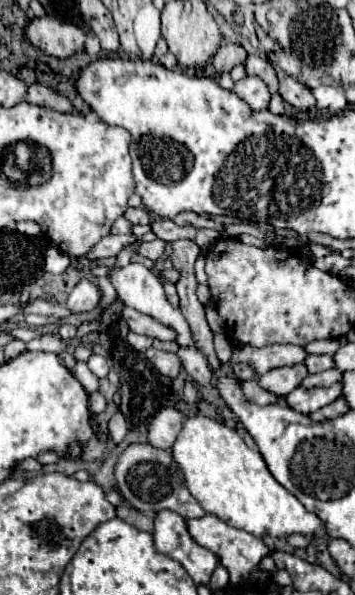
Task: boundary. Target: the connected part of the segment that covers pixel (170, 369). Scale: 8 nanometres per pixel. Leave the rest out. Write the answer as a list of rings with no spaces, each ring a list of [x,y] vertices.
[[[148,349],[146,357],[150,359],[150,363],[160,371],[160,375],[174,379],[180,373],[180,359],[174,353],[166,353],[166,351],[156,351],[156,349]]]

